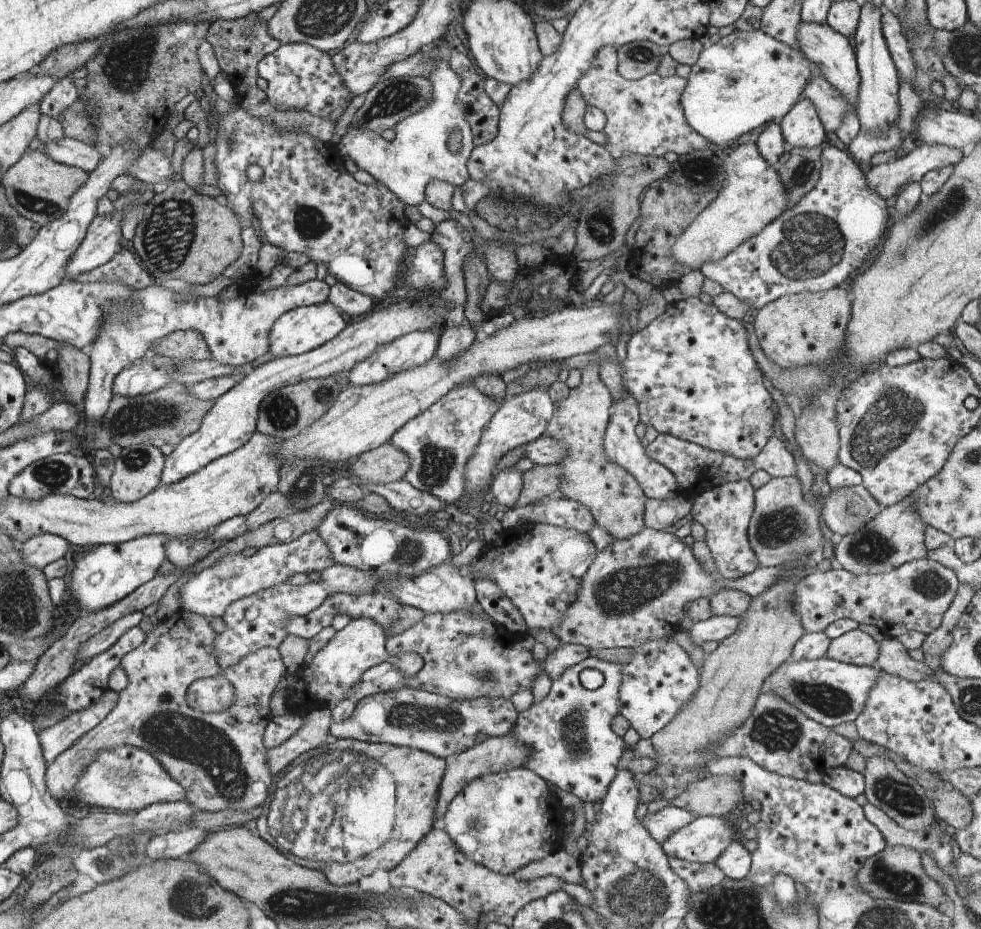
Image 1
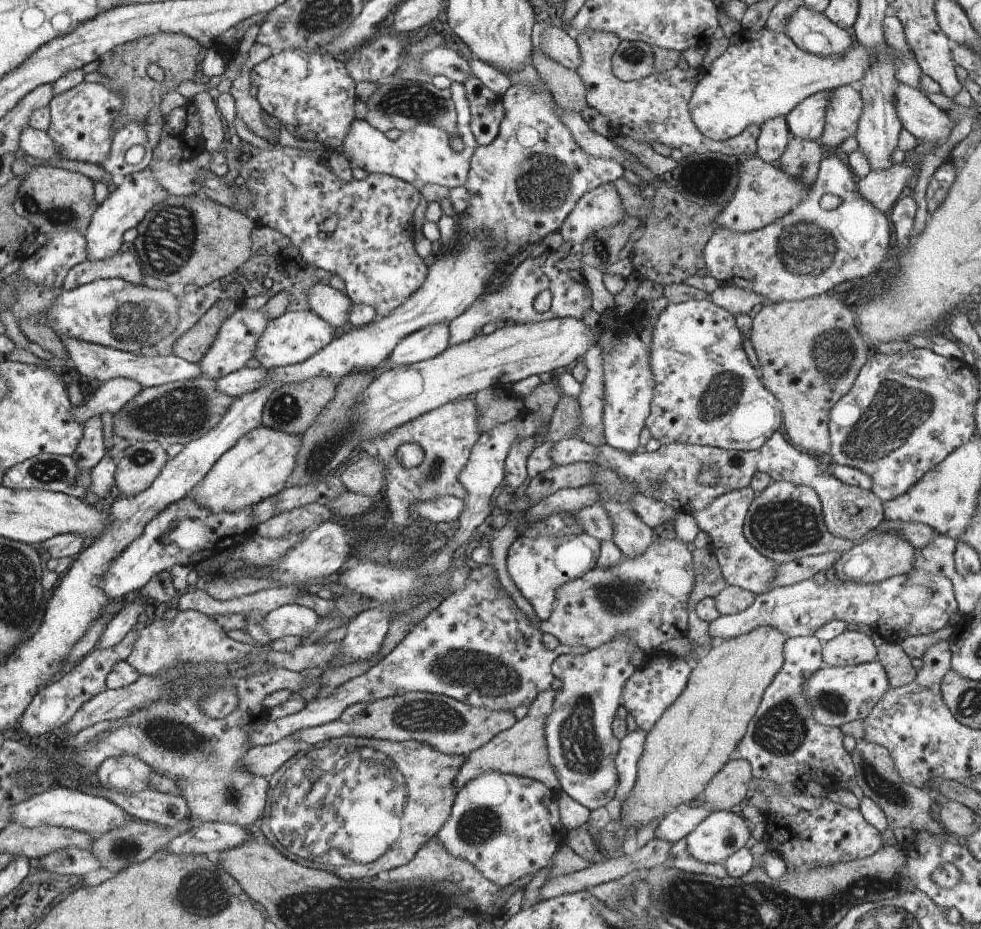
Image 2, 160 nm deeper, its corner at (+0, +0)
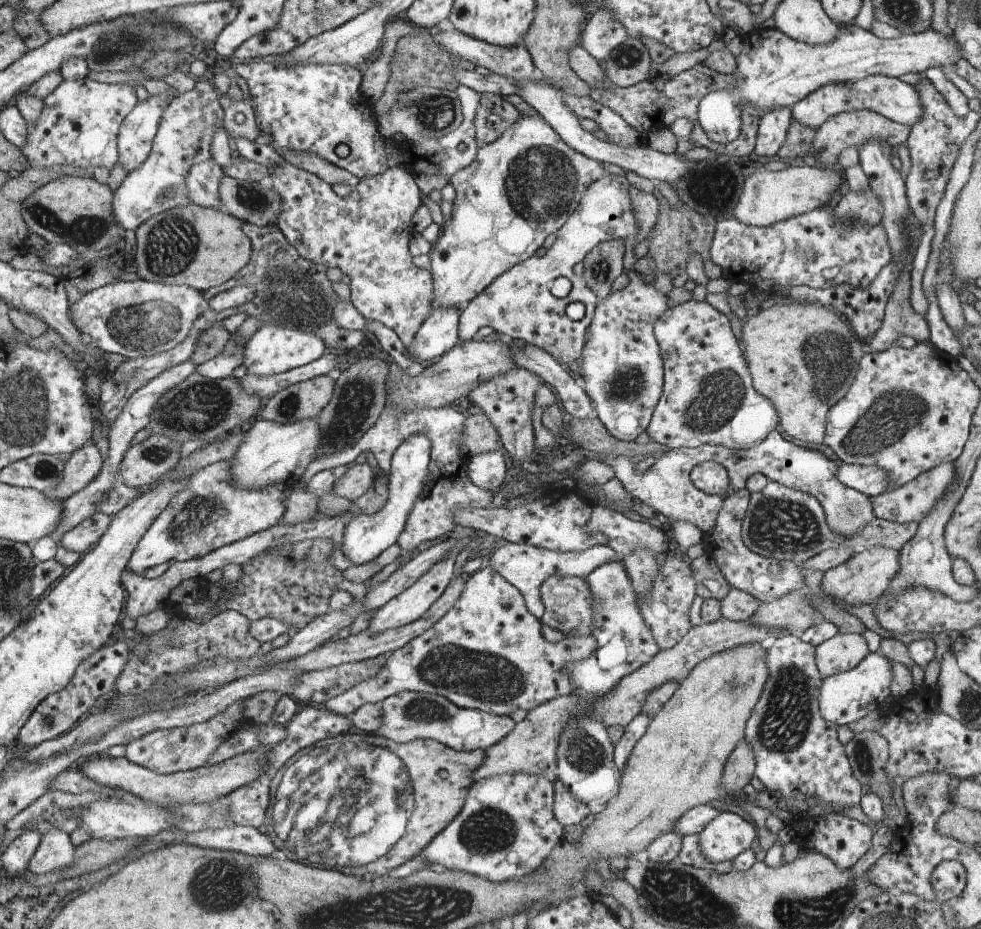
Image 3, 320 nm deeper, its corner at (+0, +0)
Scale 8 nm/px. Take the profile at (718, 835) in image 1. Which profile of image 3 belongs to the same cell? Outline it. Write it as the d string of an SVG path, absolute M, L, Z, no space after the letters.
M724 809L699 834L701 853L710 862L733 861L741 852L750 849L752 842L756 840L756 833L757 828L739 816L738 813L730 813Z

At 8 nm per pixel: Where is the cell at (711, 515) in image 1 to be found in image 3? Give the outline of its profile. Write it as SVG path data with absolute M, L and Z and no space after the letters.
M744 488L734 490L734 492L724 496L714 528L709 533L703 533L701 542L707 554L716 561L730 586L751 594L762 603L767 603L784 595L789 595L792 591L804 589L804 572L797 562L763 557L752 552L745 545L741 537L741 526L749 505L750 495L751 492Z

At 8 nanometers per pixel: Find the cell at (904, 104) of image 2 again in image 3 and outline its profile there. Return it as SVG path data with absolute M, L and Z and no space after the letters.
M870 75L854 83L830 83L818 87L814 92L806 96L806 98L797 102L791 108L791 113L794 121L801 122L803 125L816 130L829 118L837 114L861 111L862 109L877 112L888 118L888 120L906 126L912 126L914 123L917 123L923 111L914 86L896 77Z

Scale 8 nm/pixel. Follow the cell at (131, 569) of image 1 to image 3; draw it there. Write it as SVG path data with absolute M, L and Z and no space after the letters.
M229 460L218 461L191 474L185 488L181 488L164 512L160 514L153 526L141 538L126 569L145 576L149 568L172 563L176 561L187 561L188 559L204 557L214 549L233 542L251 537L258 531L269 529L278 525L287 512L286 502L290 494L290 488L278 483L270 483L263 487L235 487L231 482L231 462Z

